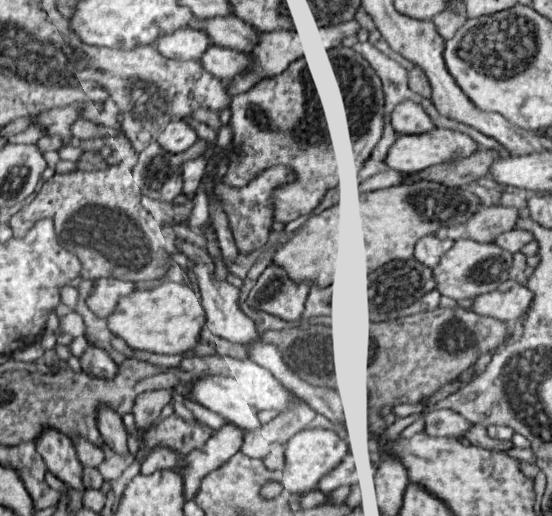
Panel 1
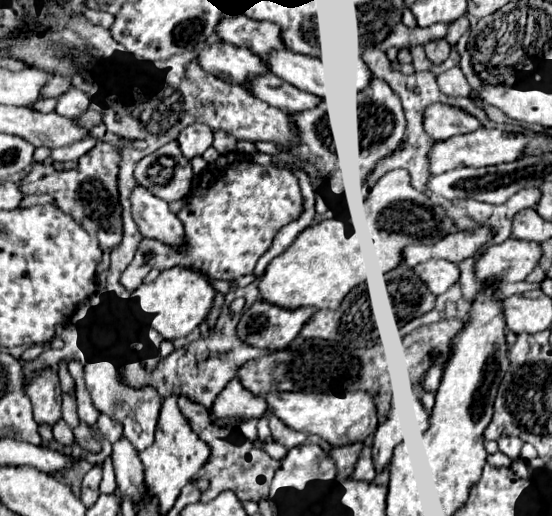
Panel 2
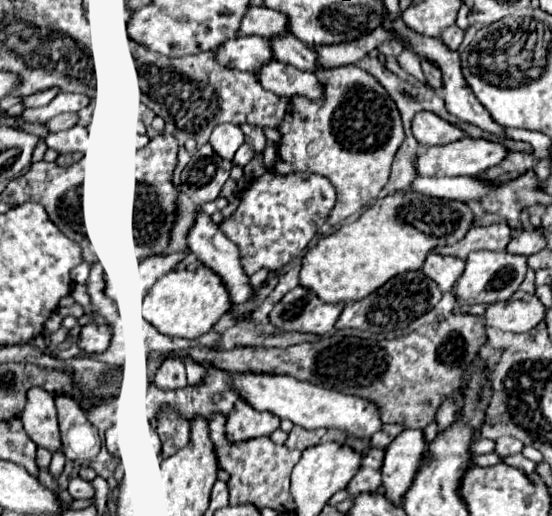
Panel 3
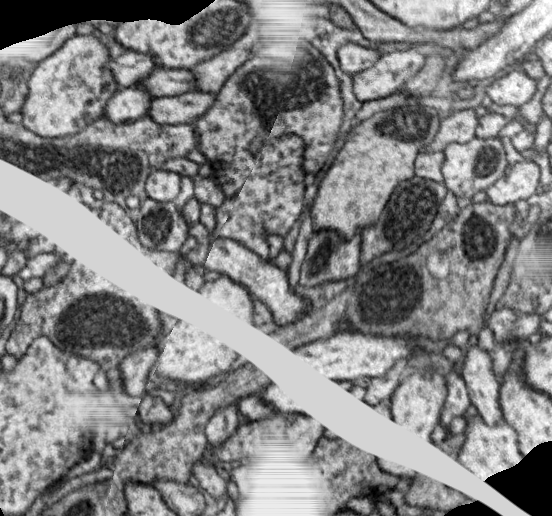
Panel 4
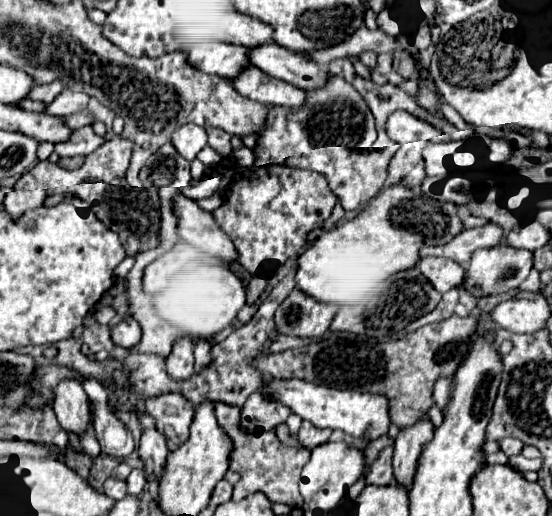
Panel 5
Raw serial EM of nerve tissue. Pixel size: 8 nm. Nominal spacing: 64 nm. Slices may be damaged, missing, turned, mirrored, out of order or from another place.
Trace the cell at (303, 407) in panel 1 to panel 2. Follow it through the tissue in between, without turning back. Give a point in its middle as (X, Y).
(283, 435)

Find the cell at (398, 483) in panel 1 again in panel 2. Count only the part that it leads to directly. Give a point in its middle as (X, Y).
(394, 432)

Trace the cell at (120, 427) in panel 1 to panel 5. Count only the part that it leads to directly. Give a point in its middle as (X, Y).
(153, 446)

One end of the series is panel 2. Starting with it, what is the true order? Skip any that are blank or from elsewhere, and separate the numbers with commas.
2, 5, 3, 4, 1

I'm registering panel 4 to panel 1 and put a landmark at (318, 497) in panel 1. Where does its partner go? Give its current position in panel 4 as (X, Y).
(440, 436)

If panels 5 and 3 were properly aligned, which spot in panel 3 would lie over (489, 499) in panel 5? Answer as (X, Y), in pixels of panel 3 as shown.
(490, 499)

